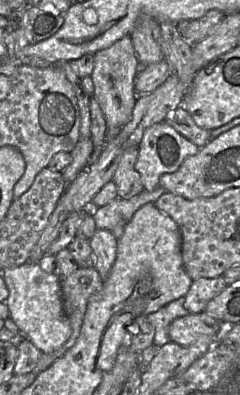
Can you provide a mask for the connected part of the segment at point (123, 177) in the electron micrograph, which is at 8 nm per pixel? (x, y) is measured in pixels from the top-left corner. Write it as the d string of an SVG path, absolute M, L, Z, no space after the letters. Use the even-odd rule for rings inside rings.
M138 147L127 149L122 155L113 176L117 187L117 198L131 199L144 191L140 174L135 169L138 157Z

